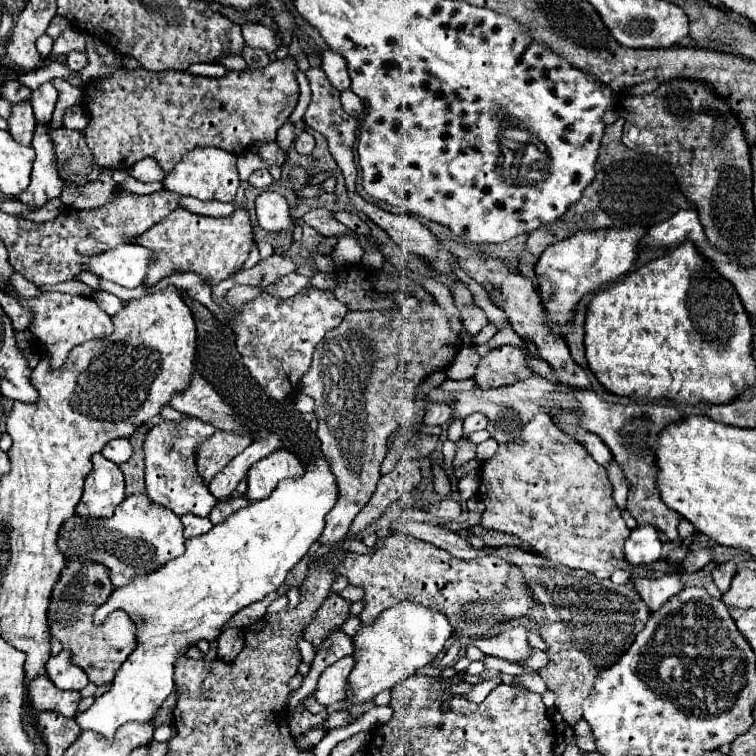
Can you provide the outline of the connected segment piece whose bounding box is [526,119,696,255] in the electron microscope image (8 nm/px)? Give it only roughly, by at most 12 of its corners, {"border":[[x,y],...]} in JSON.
{"border":[[608,125],[596,179],[526,249],[578,231],[650,227],[684,197],[666,161],[632,153]]}

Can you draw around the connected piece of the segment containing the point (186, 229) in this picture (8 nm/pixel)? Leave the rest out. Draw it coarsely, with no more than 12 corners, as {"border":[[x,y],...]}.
{"border":[[178,207],[134,239],[154,253],[146,287],[196,273],[210,287],[244,265],[246,209],[226,219]]}

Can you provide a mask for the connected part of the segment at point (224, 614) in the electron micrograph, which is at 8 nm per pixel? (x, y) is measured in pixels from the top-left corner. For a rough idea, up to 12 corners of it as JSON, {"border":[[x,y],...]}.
{"border":[[318,457],[186,539],[96,609],[136,625],[110,693],[76,717],[112,739],[150,721],[176,659],[216,641],[320,539]]}

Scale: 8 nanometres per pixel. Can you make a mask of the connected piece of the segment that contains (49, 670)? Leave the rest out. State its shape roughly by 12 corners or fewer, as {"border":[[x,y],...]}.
{"border":[[60,651],[46,663],[46,675],[58,689],[82,691],[86,673]]}

